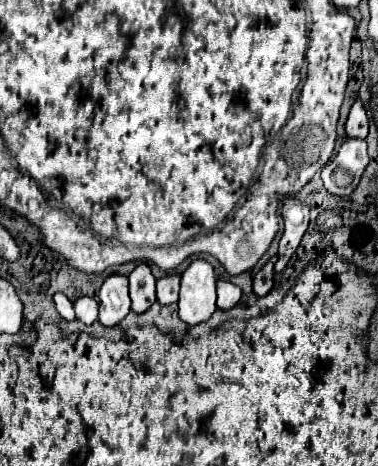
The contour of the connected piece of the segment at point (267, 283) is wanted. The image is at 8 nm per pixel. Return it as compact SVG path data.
M271 258L255 276L253 276L253 292L257 296L267 296L273 288L273 276L275 276L275 270L273 270L273 264L275 264L275 258Z

